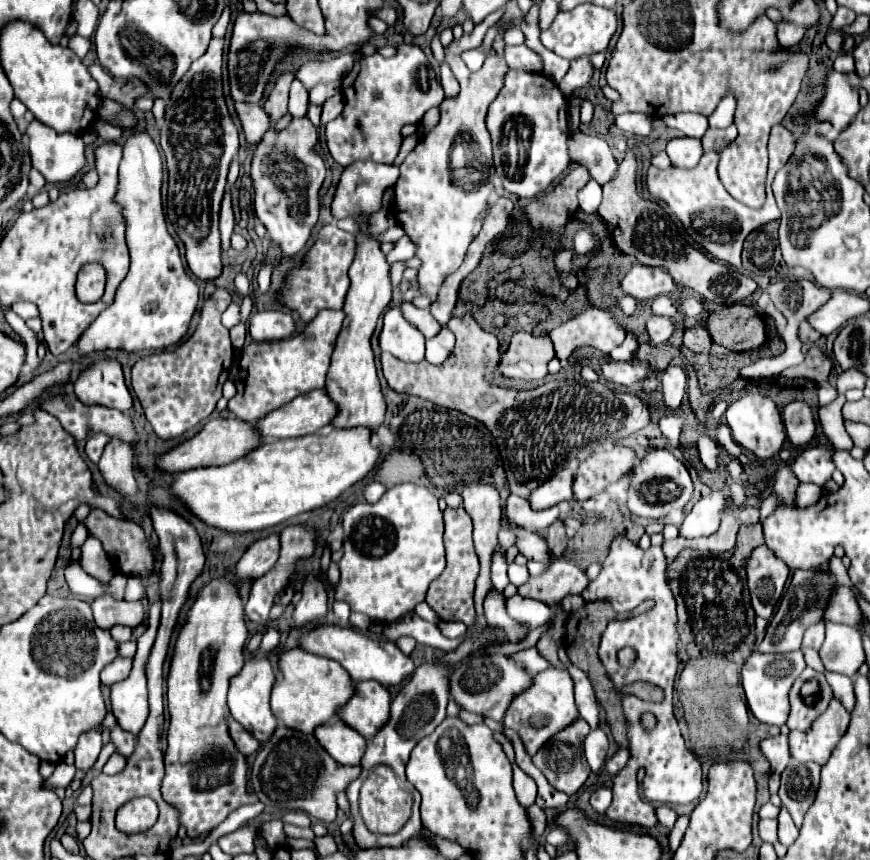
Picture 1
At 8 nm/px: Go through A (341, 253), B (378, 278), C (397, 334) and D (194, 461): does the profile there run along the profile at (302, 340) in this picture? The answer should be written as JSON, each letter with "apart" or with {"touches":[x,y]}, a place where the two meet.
{"A":{"touches":[322,311]},"B":{"touches":[334,347]},"C":"apart","D":{"touches":[242,419]}}

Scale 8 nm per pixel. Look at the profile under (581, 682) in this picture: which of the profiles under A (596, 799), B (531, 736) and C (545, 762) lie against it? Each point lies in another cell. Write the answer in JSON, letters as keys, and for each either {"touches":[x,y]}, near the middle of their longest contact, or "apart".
{"A":"apart","B":{"touches":[574,692]},"C":{"touches":[586,722]}}

